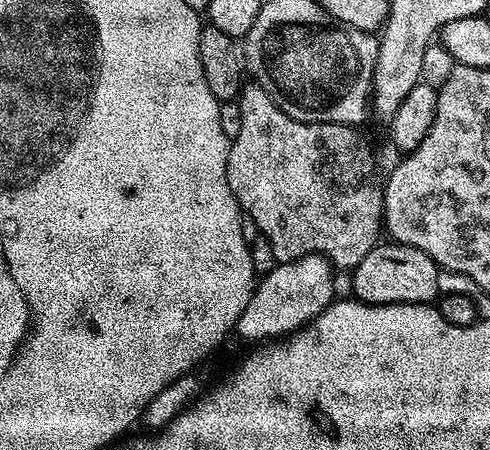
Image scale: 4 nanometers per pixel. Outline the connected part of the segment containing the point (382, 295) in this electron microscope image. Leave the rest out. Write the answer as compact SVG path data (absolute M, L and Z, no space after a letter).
M395 241L381 242L362 261L358 266L351 268L352 272L352 295L362 303L432 303L442 291L442 271L436 266L424 251L418 250L405 243Z

